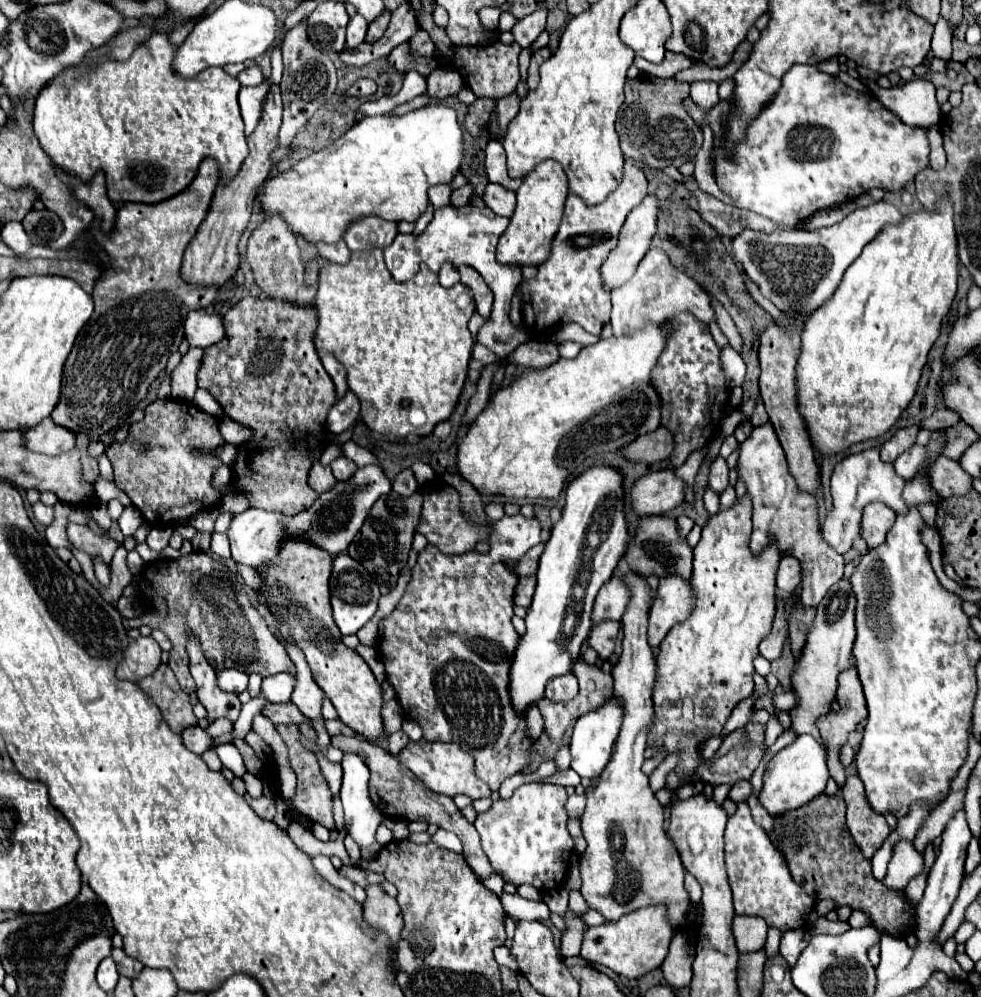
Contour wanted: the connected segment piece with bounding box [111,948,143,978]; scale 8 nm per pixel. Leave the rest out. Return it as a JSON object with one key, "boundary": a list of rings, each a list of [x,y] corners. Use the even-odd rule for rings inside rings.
{"boundary":[[[113,948],[113,950],[111,950],[111,958],[115,960],[115,964],[117,964],[117,972],[119,972],[121,976],[137,978],[139,972],[143,970],[143,964],[137,962],[137,960],[133,960],[133,958],[129,958],[121,948]]]}

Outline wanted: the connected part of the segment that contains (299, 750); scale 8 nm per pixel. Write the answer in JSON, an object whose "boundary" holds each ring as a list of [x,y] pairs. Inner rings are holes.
{"boundary":[[[277,726],[279,734],[283,736],[283,742],[287,744],[289,748],[289,758],[291,758],[291,766],[293,766],[293,772],[297,774],[297,794],[291,802],[285,802],[289,810],[295,810],[297,814],[305,816],[309,822],[315,822],[315,824],[323,824],[325,828],[333,830],[335,828],[335,822],[333,822],[333,812],[331,812],[331,790],[329,790],[329,784],[327,780],[323,778],[321,774],[321,768],[319,768],[319,762],[315,758],[313,752],[305,750],[301,744],[299,744],[299,728],[297,726]]]}

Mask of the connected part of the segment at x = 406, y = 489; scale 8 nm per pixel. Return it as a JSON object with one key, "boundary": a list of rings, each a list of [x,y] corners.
{"boundary":[[[405,468],[405,470],[401,470],[397,474],[397,478],[393,482],[393,490],[397,494],[401,494],[401,496],[411,496],[411,494],[415,494],[419,490],[419,484],[417,484],[415,474],[413,474],[411,468]]]}

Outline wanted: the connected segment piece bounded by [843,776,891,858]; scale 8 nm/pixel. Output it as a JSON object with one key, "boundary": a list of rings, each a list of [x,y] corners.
{"boundary":[[[857,776],[847,778],[843,800],[847,804],[847,830],[857,842],[857,848],[861,848],[863,856],[873,858],[873,854],[891,834],[887,820],[869,808],[869,804],[865,802],[863,784],[857,780]]]}

